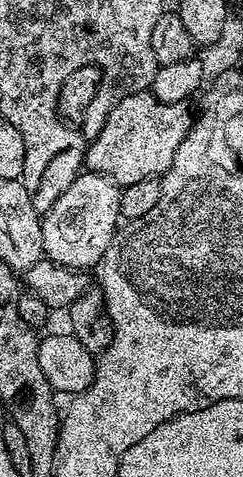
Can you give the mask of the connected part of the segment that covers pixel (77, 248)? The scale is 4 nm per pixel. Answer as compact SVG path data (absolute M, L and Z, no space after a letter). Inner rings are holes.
M84 170L80 173L67 190L53 201L52 207L41 215L44 256L66 267L94 268L115 240L115 232L120 226L120 190L119 184L95 171Z

